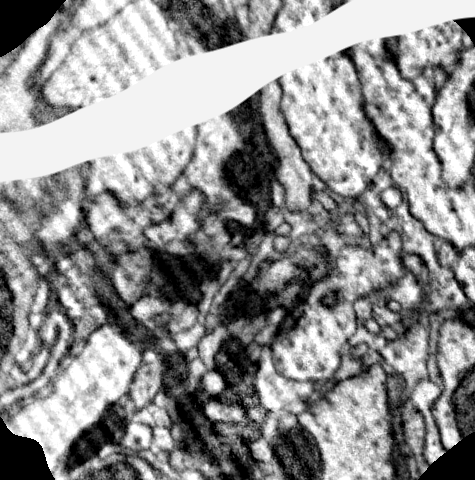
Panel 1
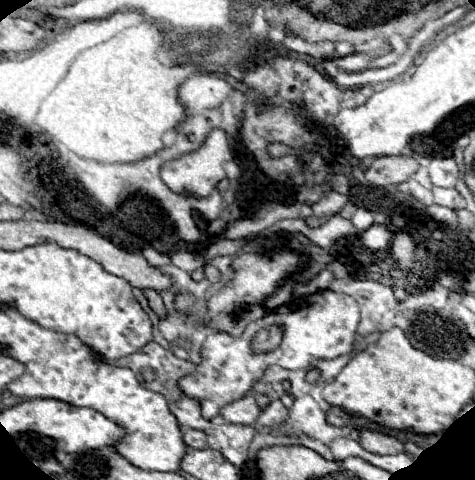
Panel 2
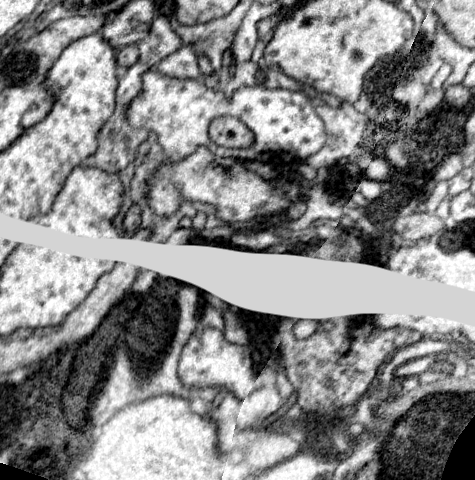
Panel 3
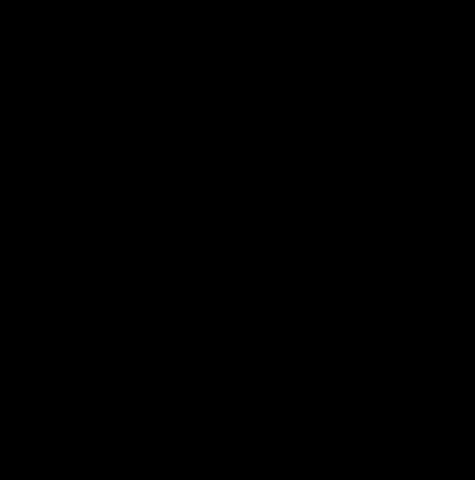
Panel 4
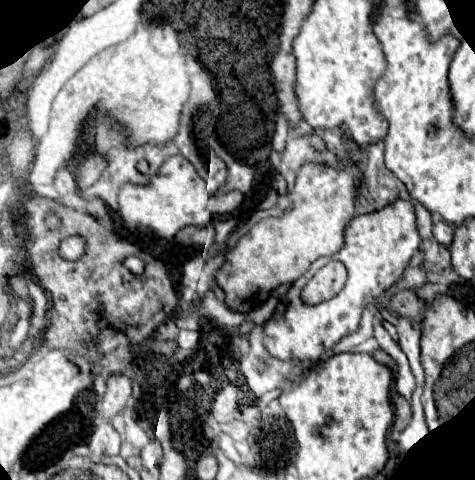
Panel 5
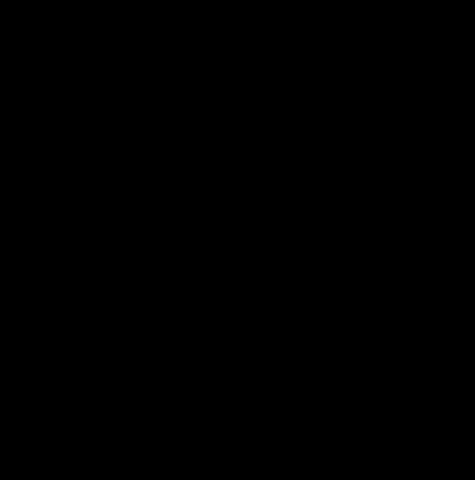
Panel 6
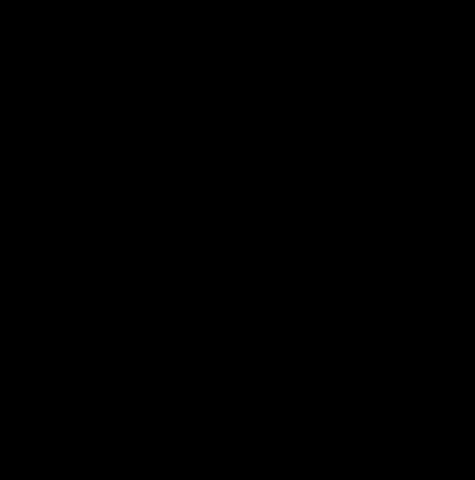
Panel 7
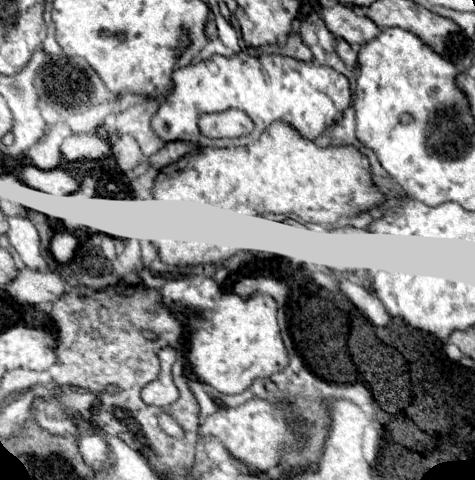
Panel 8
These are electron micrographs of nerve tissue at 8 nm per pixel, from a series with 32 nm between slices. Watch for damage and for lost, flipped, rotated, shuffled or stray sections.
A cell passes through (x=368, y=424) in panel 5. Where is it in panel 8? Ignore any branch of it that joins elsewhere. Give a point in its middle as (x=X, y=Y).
(x=130, y=24)

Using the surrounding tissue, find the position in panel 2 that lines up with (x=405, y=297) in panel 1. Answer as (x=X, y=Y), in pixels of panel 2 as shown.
(x=248, y=407)

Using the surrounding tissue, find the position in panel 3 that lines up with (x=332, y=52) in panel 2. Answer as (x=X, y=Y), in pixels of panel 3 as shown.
(x=395, y=384)

